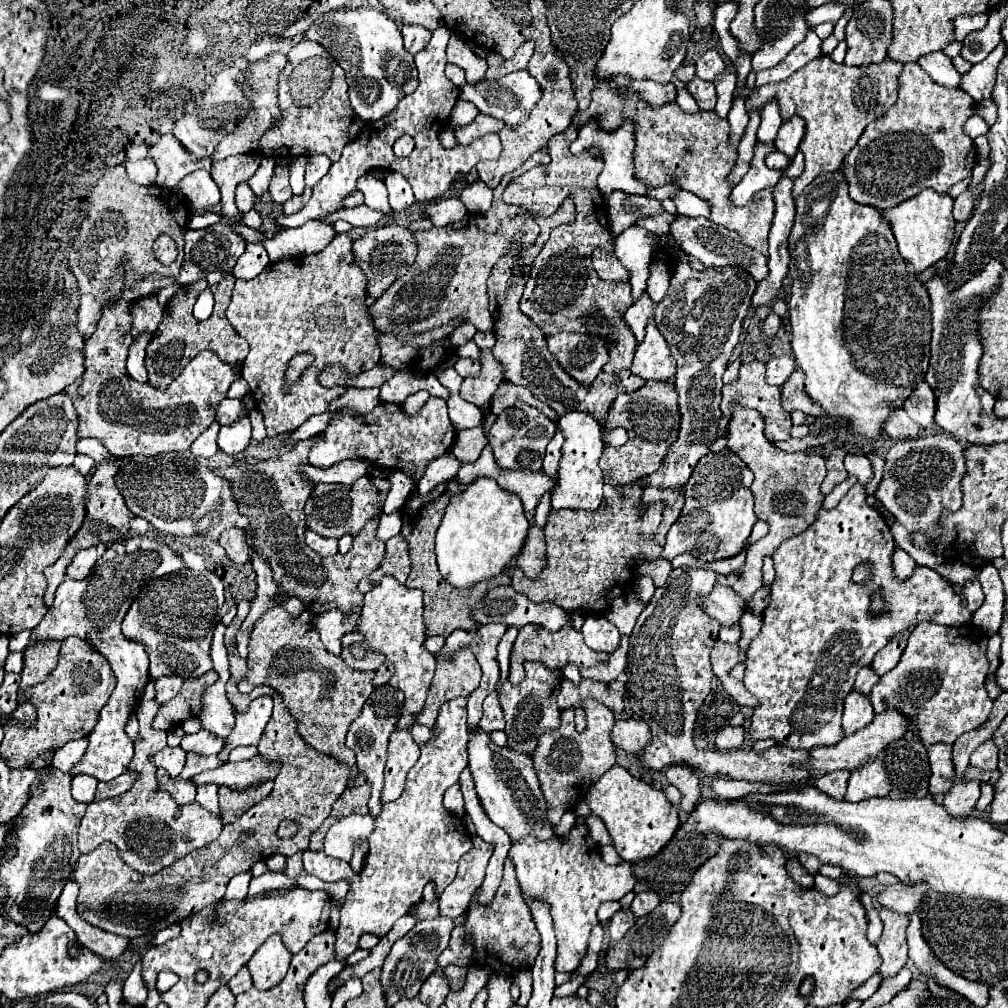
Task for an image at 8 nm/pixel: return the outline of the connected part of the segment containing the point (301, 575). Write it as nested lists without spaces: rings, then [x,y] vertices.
[[[313,438],[301,440],[295,444],[293,450],[289,450],[281,458],[271,458],[263,462],[253,462],[249,464],[233,464],[231,468],[221,468],[217,470],[219,476],[227,478],[233,484],[233,494],[237,500],[237,506],[241,514],[245,514],[251,522],[251,530],[257,534],[251,536],[245,530],[239,528],[229,528],[221,532],[219,544],[223,546],[227,558],[235,564],[245,564],[251,560],[251,548],[257,548],[261,554],[271,564],[273,576],[279,584],[279,592],[285,594],[295,594],[303,600],[303,604],[313,610],[315,614],[339,608],[345,614],[359,611],[363,608],[364,597],[357,584],[361,578],[369,576],[375,568],[381,566],[385,560],[385,542],[377,538],[377,524],[379,516],[369,520],[365,528],[353,538],[353,546],[347,554],[335,554],[333,558],[321,558],[317,552],[313,552],[305,542],[303,542],[303,506],[313,490],[313,486],[299,476],[299,468],[307,464],[307,454],[309,448],[313,446]]]

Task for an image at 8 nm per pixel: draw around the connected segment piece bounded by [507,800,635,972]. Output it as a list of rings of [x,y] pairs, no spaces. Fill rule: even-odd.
[[[581,800],[573,812],[577,822],[565,836],[553,840],[537,840],[535,836],[525,836],[517,842],[511,842],[507,856],[515,866],[525,900],[541,900],[551,906],[553,928],[557,936],[557,972],[573,972],[579,966],[581,958],[585,956],[589,932],[599,924],[597,908],[607,900],[621,900],[635,886],[631,866],[627,862],[617,866],[605,864],[597,844],[589,836],[587,826],[579,822],[591,814],[587,802]]]

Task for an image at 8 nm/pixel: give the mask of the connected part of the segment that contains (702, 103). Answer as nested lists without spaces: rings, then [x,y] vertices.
[[[695,76],[695,78],[687,84],[687,92],[697,100],[699,110],[713,110],[713,108],[715,108],[717,96],[715,96],[715,86],[713,86],[713,82],[705,82],[705,80],[701,80],[701,78]]]

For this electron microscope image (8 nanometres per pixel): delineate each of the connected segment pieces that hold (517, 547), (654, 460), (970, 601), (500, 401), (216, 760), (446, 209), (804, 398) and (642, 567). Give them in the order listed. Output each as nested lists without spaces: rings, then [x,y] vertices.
[[[481,476],[473,480],[473,484],[463,486],[463,492],[455,500],[449,500],[435,536],[441,576],[457,588],[469,588],[497,576],[521,552],[527,530],[529,520],[523,514],[521,500],[513,492],[499,488],[493,478]]]
[[[649,380],[643,388],[631,394],[619,394],[609,410],[605,428],[607,430],[625,428],[629,432],[629,442],[619,450],[605,446],[599,466],[603,468],[603,472],[609,472],[613,480],[617,480],[619,484],[631,484],[641,476],[653,474],[661,466],[667,448],[677,440],[679,424],[681,424],[681,414],[679,414],[677,392],[673,382]]]
[[[969,582],[969,584],[963,584],[963,590],[961,590],[963,598],[965,598],[965,606],[969,608],[969,612],[975,612],[981,602],[983,602],[983,590],[981,590],[981,584],[977,582]]]
[[[503,380],[497,388],[497,392],[493,394],[489,408],[491,408],[493,414],[501,414],[507,406],[513,406],[517,400],[527,402],[529,406],[537,406],[537,398],[533,396],[533,392],[529,392],[529,388]]]
[[[189,752],[189,754],[187,754],[187,764],[185,764],[183,772],[181,772],[181,778],[189,780],[189,778],[193,778],[195,774],[213,770],[213,768],[217,768],[217,766],[221,766],[221,764],[223,764],[223,760],[221,760],[219,756],[199,756],[199,754]]]
[[[441,198],[445,202],[431,202],[421,212],[423,218],[427,218],[433,226],[447,226],[455,220],[461,220],[467,214],[467,208],[459,198]]]
[[[795,370],[791,374],[791,378],[783,384],[783,406],[789,412],[801,410],[801,412],[811,414],[815,418],[827,418],[825,412],[821,412],[821,406],[813,404],[813,400],[809,400],[809,394],[805,392],[803,380],[805,380],[805,376],[801,376],[801,370]]]
[[[660,559],[657,561],[642,560],[639,565],[639,572],[641,576],[650,576],[655,582],[655,586],[663,586],[671,572],[671,562],[669,560]]]

